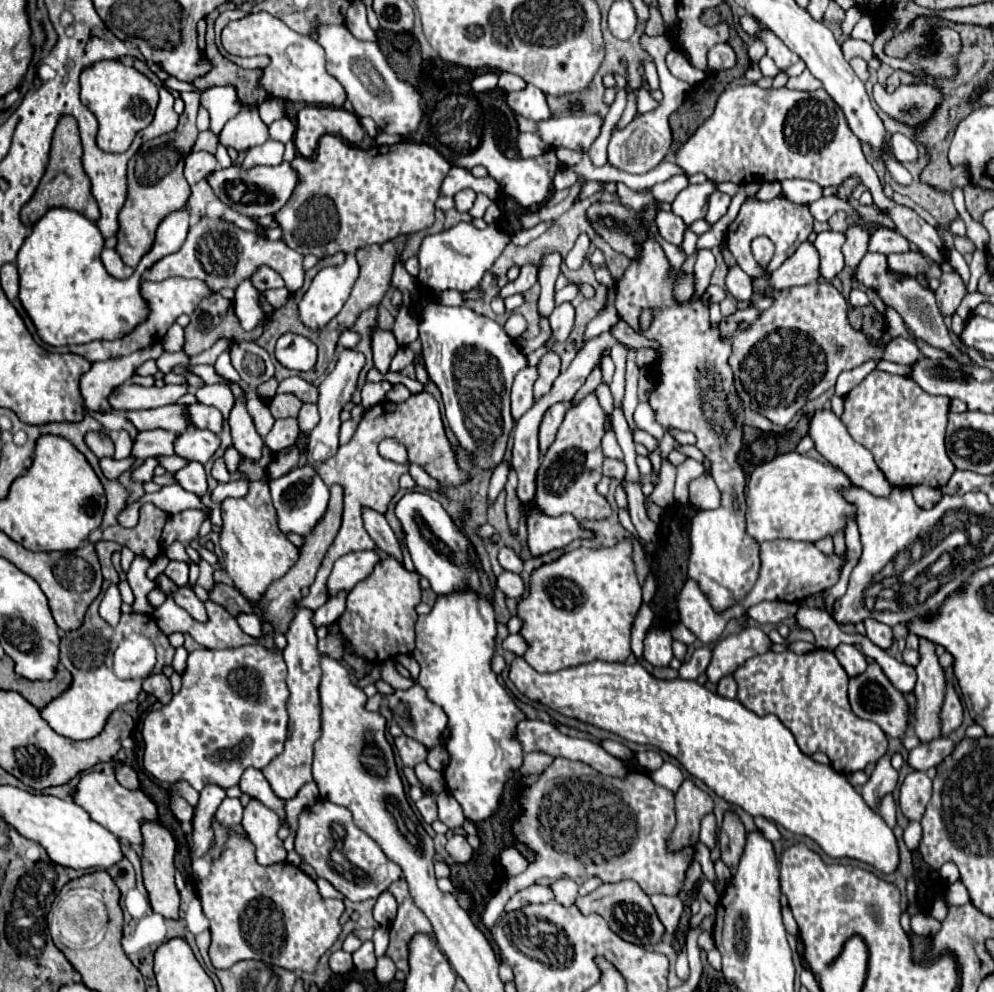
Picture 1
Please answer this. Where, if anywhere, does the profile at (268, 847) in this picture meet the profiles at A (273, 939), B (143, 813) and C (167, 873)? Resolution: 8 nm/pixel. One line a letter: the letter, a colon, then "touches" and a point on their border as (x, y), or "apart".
A: touches (255, 852)
B: apart
C: apart

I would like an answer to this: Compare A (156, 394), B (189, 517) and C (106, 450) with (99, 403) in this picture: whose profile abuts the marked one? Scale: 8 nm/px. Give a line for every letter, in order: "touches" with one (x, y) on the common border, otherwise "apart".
A: touches (112, 392)
B: apart
C: apart

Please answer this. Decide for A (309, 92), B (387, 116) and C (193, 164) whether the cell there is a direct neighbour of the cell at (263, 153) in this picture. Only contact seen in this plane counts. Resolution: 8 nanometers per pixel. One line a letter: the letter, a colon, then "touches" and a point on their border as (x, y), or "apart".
A: apart
B: apart
C: apart

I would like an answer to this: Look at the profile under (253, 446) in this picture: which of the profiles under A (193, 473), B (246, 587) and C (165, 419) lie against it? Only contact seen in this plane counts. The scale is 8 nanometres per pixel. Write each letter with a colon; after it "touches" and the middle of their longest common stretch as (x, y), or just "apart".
A: apart
B: touches (255, 460)
C: apart

